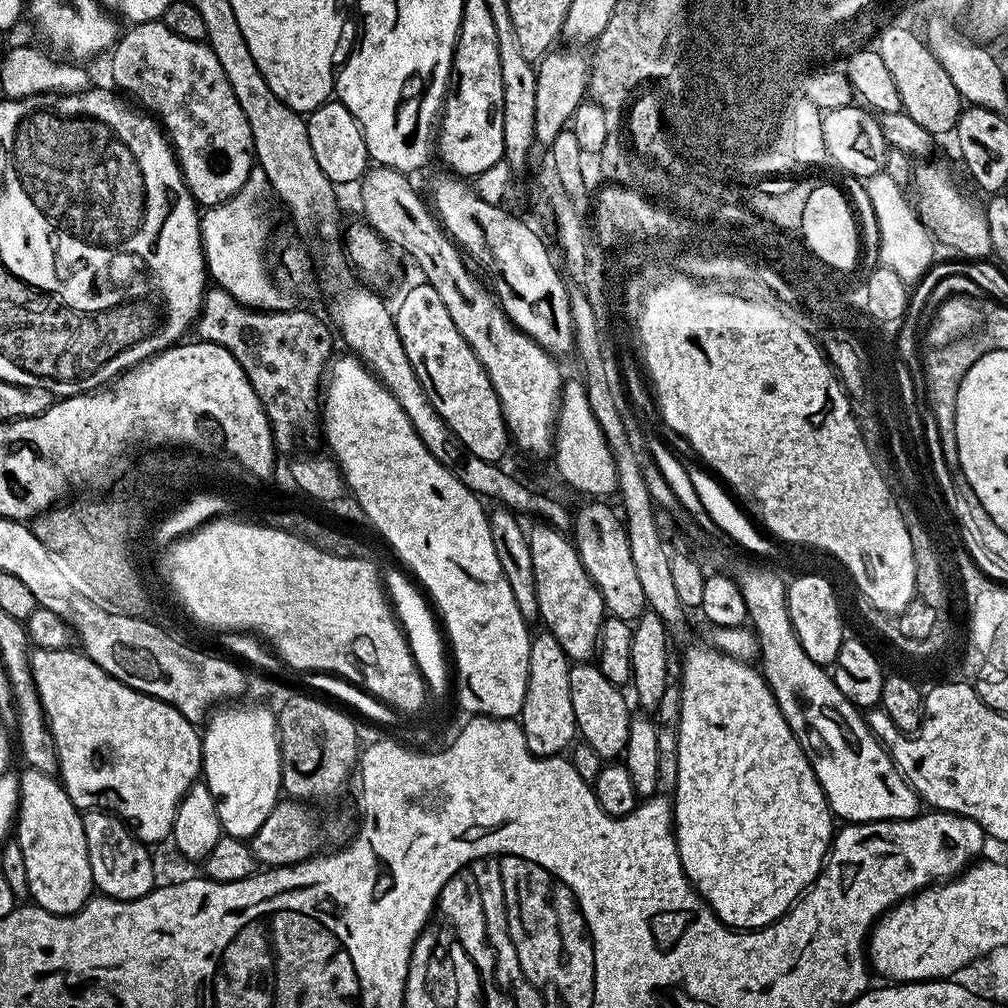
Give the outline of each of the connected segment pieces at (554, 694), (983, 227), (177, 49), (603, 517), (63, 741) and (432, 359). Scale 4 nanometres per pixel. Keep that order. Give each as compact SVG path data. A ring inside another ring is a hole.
M540 630L537 636L535 633L531 641L526 698L518 723L524 729L526 746L535 756L559 756L578 736L574 706L570 702L570 661L562 646L558 646L558 638L547 630Z
M928 162L915 165L910 183L914 207L921 222L943 247L945 244L946 247L961 252L964 258L984 258L980 256L989 255L992 252L992 243L988 233L988 219L966 197L960 196L955 178L942 165L924 163Z
M160 20L133 24L127 30L110 52L115 87L137 96L158 118L197 205L213 208L238 194L254 165L252 135L250 122L242 114L230 82L226 82L226 74L222 74L218 58L207 43L178 38Z
M608 502L585 504L588 505L574 516L576 553L580 555L586 574L590 574L594 586L602 594L607 615L635 622L648 608L648 603L646 594L642 594L638 573L634 570L634 558L630 555L630 542L624 521L617 509L612 509Z
M67 647L62 650L42 650L41 648L38 648L32 652L34 682L38 686L38 694L40 695L42 706L44 707L44 716L48 719L48 731L52 733L52 745L56 747L58 776L64 785L66 794L73 800L77 808L81 810L95 809L97 805L99 805L96 803L98 803L104 796L106 803L113 804L113 806L108 806L115 809L115 811L119 813L119 815L123 817L129 825L131 825L137 838L144 844L155 846L159 840L167 841L172 835L174 818L176 817L176 811L182 802L182 798L190 790L190 786L197 783L202 776L201 733L198 731L197 725L191 724L190 721L178 710L174 710L174 706L170 706L158 698L147 696L138 690L134 690L130 686L126 686L122 682L118 682L118 678L114 678L110 674L106 674L106 670L102 670L102 666L98 666L90 659L90 657L84 655L83 651L72 651L73 649L71 647Z
M426 282L419 283L394 308L402 350L406 350L406 358L410 358L410 366L414 366L426 398L430 398L446 426L478 458L499 461L510 437L498 394L466 338L458 334L454 318L450 318L442 298L438 298L438 290Z

